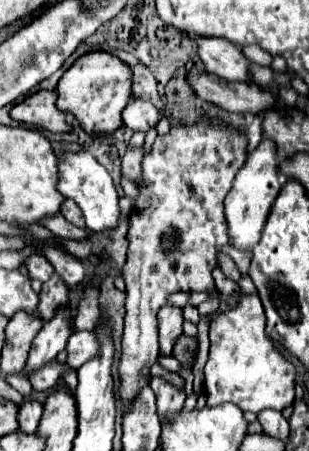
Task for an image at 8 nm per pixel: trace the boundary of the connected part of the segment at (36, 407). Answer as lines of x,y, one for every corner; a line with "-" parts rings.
28,400
20,406
20,430
34,432
38,428
42,416
42,402
38,400

